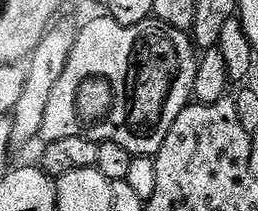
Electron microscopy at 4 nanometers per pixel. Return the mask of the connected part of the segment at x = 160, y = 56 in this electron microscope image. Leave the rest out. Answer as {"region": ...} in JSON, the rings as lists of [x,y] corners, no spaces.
{"region":[[[101,16],[101,18],[94,19],[93,22],[86,23],[84,27],[81,25],[76,35],[74,48],[66,60],[66,68],[62,72],[62,76],[58,76],[58,84],[54,84],[54,92],[50,92],[50,104],[46,104],[46,117],[42,120],[40,138],[45,143],[50,143],[54,140],[66,140],[66,136],[82,136],[98,143],[122,144],[122,148],[126,148],[126,152],[130,152],[133,156],[155,156],[162,148],[170,128],[174,128],[174,120],[178,120],[180,113],[193,101],[192,89],[194,88],[197,61],[198,50],[191,37],[178,28],[170,28],[170,24],[165,22],[149,20],[142,24],[123,26],[112,18]]]}

